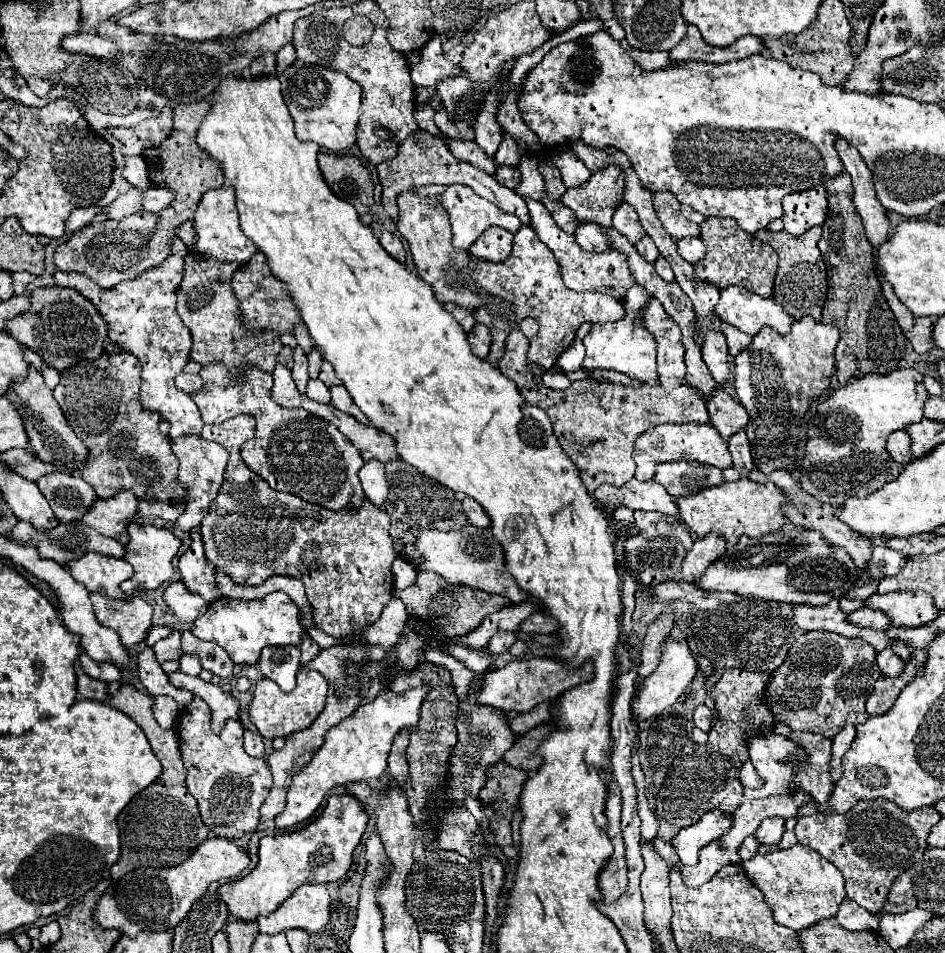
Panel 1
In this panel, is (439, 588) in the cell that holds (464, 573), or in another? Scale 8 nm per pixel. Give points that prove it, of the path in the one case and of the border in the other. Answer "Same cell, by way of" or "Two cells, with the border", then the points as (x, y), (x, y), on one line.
Two cells, with the border (418, 570), (434, 571), (452, 584), (466, 585), (473, 589), (485, 591), (485, 593), (502, 595), (510, 599), (514, 604)

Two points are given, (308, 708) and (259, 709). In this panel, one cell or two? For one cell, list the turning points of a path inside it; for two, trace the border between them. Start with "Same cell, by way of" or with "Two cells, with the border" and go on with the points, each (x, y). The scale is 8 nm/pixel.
Same cell, by way of (278, 715)

